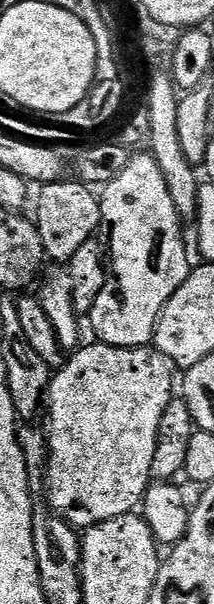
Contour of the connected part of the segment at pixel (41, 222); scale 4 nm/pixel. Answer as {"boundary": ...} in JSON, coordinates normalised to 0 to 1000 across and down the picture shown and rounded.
{"boundary":[[[299,295],[178,313],[182,333],[164,338],[154,363],[192,387],[192,401],[215,429],[238,434],[313,434],[374,414],[397,401],[435,396],[463,384],[472,348],[463,325],[411,306],[346,295]]]}

